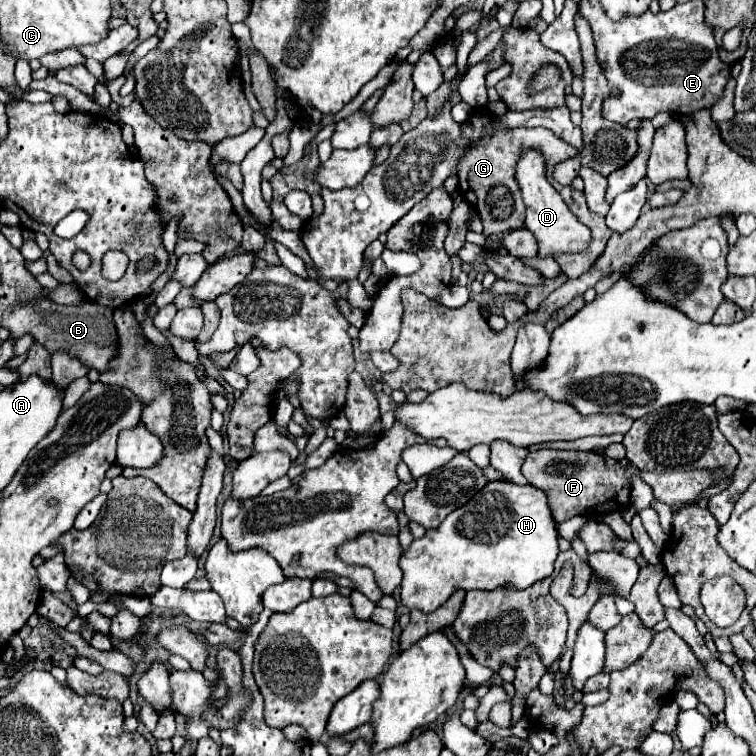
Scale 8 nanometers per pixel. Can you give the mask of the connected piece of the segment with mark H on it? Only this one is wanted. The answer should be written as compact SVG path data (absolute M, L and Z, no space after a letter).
M489 481L483 491L477 493L469 505L455 509L437 527L427 529L425 537L415 539L401 555L401 603L409 609L421 609L425 613L441 607L457 589L497 589L515 587L525 589L535 581L541 581L553 573L553 563L559 555L559 531L557 521L549 509L549 497L533 485L517 485L511 481Z

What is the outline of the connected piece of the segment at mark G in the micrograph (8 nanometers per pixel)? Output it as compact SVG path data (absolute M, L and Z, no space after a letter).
M475 109L473 117L463 123L463 135L465 139L473 141L473 147L465 153L463 161L459 163L459 193L479 211L481 221L483 221L483 235L493 237L493 235L503 235L511 229L521 229L525 223L525 203L521 201L521 189L515 181L515 167L523 151L535 149L545 157L545 167L547 173L553 171L555 163L567 159L567 157L577 157L577 149L559 139L553 131L545 127L533 127L533 129L509 129L503 131L499 129L491 139L479 139L483 135L483 123L493 123L493 115L487 109Z

